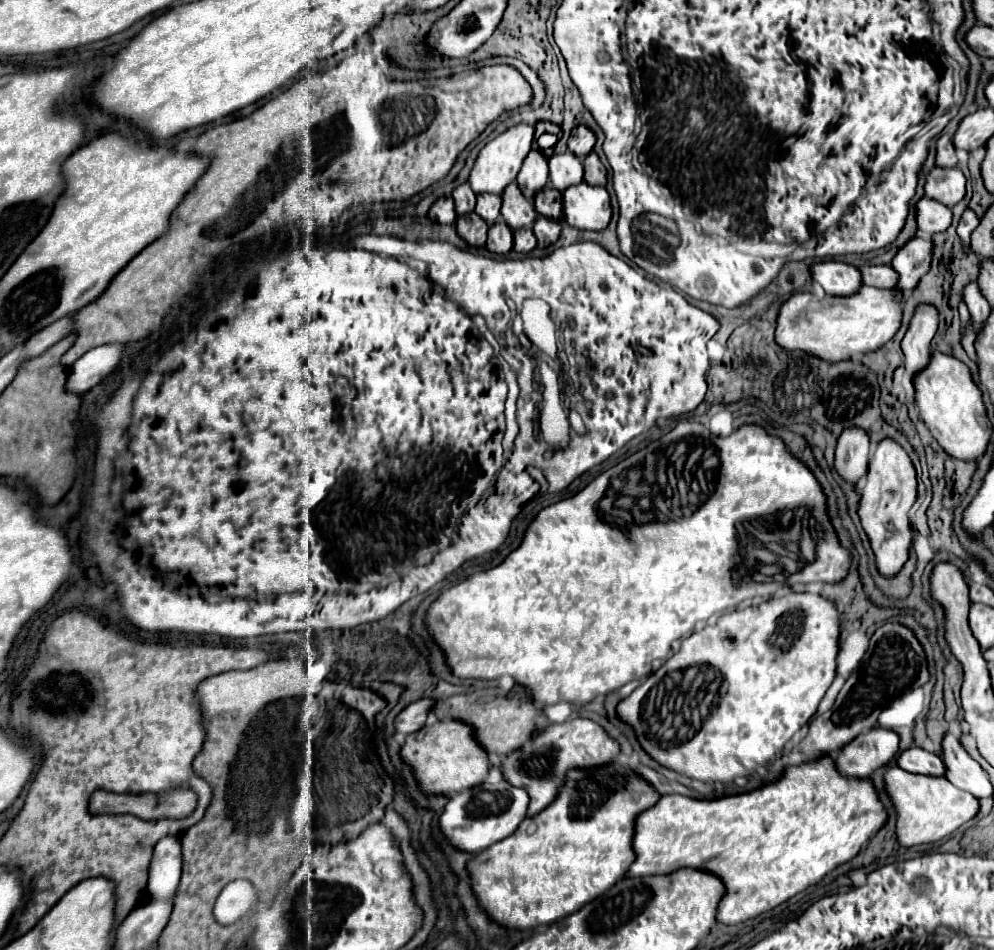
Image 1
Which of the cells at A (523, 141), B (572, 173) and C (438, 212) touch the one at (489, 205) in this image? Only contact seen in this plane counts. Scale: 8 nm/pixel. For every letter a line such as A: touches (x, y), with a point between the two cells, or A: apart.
A: touches (489, 193)
B: apart
C: apart

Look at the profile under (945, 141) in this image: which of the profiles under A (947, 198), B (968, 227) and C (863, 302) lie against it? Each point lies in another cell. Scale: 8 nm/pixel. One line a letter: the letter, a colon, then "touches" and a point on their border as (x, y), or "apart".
A: touches (945, 167)
B: apart
C: apart

